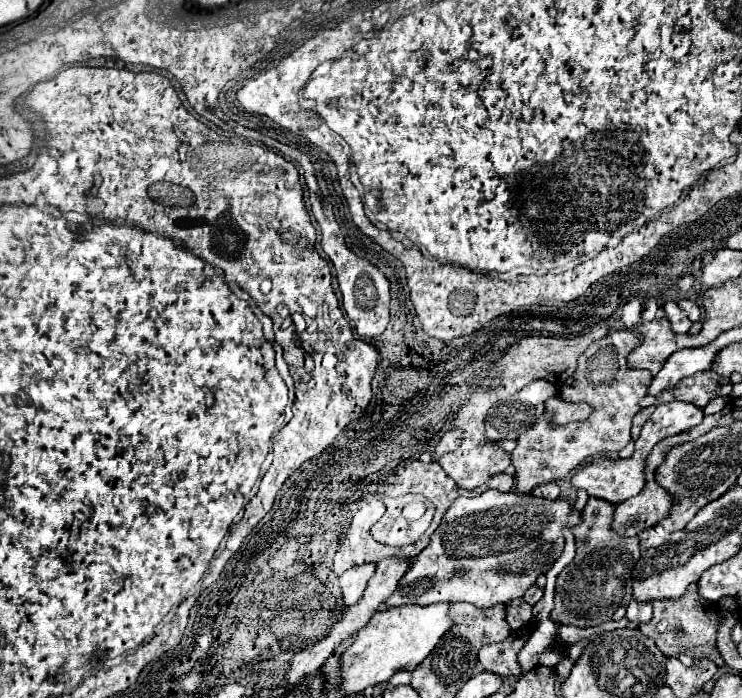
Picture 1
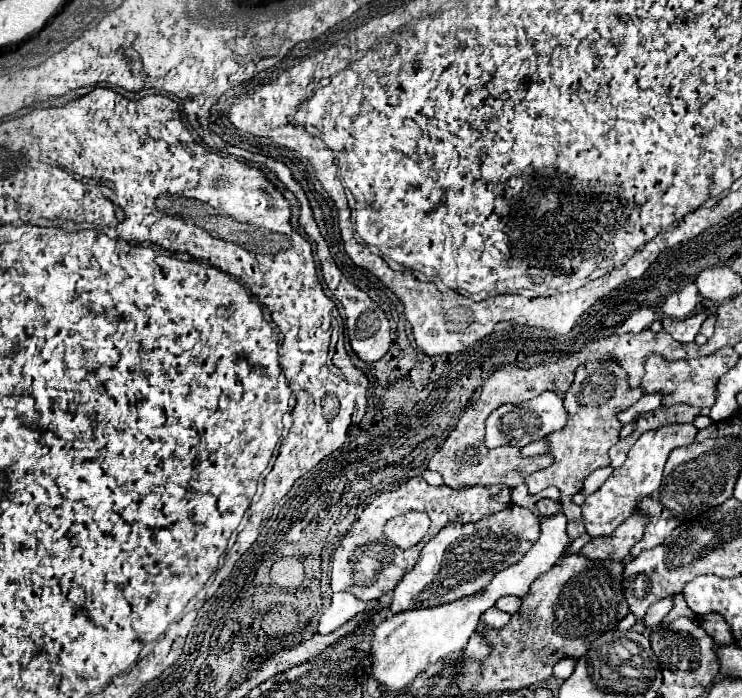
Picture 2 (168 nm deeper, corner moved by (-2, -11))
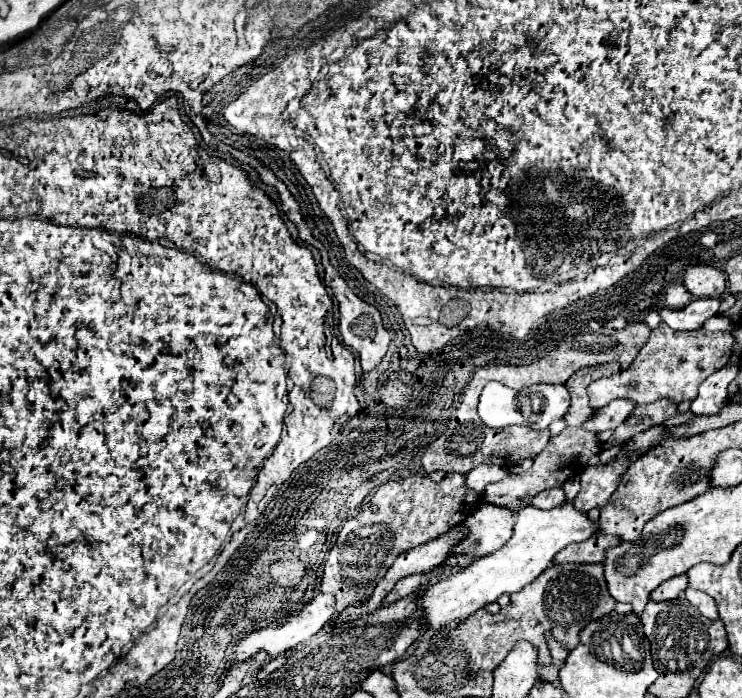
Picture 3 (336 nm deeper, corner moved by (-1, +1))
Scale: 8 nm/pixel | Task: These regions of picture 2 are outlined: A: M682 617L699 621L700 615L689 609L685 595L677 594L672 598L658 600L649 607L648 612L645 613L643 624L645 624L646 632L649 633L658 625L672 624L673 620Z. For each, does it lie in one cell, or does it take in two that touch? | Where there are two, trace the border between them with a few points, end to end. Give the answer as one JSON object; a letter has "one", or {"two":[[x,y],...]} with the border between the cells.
{"A":{"two":[[672,598],[671,607],[660,621],[660,624]]}}

